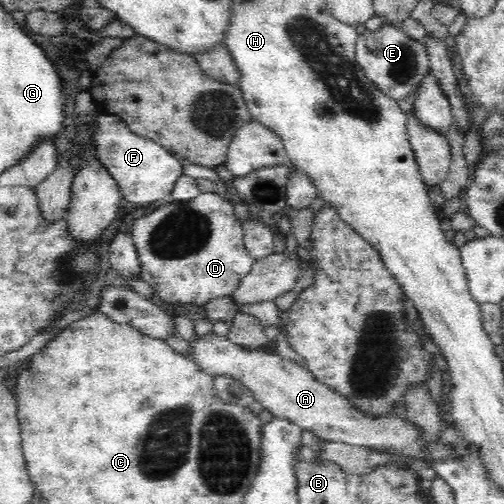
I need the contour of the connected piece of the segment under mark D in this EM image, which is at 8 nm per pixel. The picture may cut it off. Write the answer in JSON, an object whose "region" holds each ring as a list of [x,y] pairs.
{"region":[[[213,191],[198,193],[194,198],[188,200],[169,201],[164,205],[158,205],[150,214],[140,216],[140,218],[134,220],[132,232],[130,232],[129,235],[134,243],[134,248],[141,264],[141,278],[155,290],[160,299],[168,304],[194,304],[199,307],[210,303],[212,300],[216,300],[216,298],[233,296],[234,292],[238,289],[238,286],[240,286],[242,279],[244,279],[244,276],[250,274],[255,260],[249,255],[248,249],[245,247],[243,239],[244,232],[244,225],[236,215],[234,206],[232,206],[226,198],[222,197],[222,195],[220,196],[220,193],[217,194],[217,191]]]}

